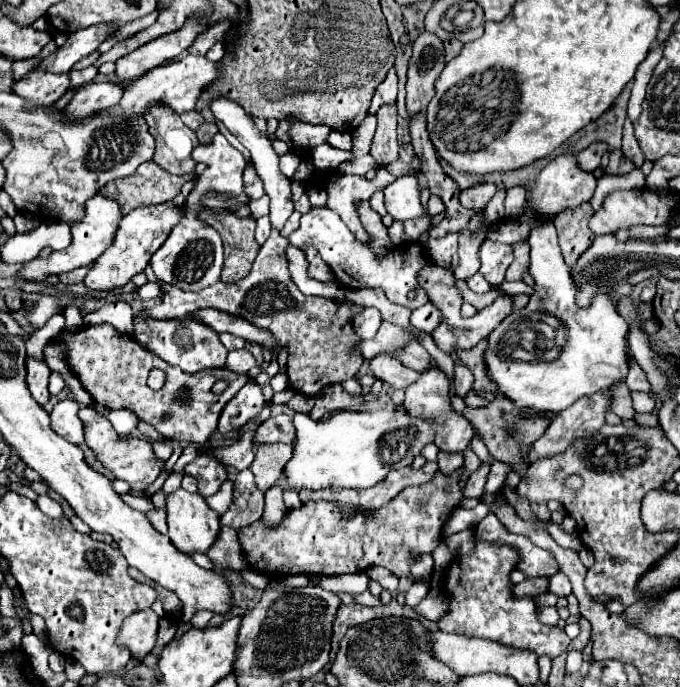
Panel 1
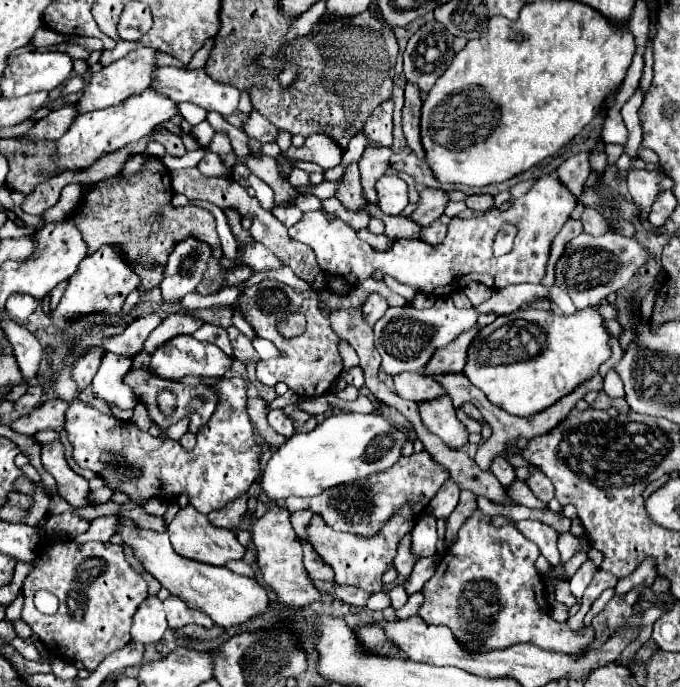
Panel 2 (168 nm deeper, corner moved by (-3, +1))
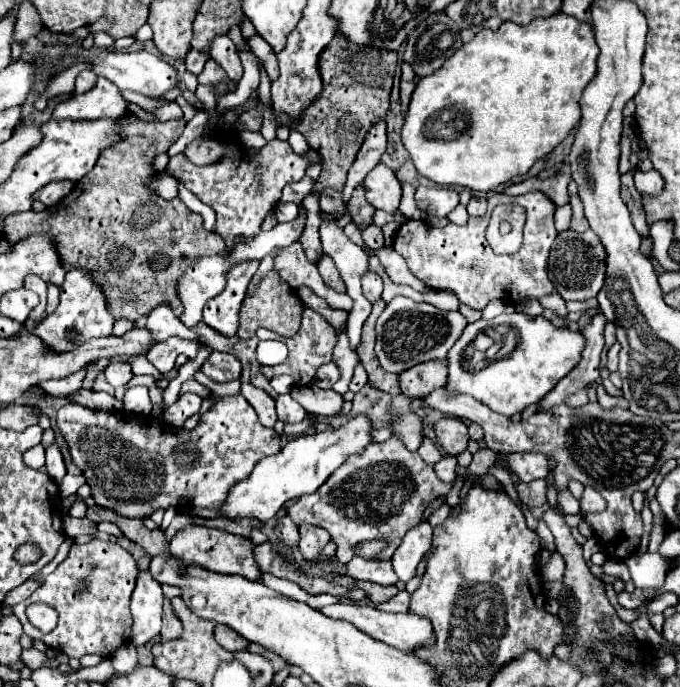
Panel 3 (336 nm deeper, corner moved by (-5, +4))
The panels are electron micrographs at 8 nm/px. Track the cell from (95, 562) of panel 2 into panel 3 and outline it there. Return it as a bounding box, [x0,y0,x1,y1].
[14,539,138,659]

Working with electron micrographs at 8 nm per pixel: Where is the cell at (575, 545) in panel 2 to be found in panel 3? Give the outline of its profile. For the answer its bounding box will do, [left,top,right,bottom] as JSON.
[544,551,566,581]

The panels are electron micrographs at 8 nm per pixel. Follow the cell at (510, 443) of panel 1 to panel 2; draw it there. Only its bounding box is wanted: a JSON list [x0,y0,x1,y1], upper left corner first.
[526,470,554,504]

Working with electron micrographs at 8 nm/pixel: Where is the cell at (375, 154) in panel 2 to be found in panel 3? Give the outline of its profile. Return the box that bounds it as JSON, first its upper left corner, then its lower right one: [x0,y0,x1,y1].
[348,183,374,229]

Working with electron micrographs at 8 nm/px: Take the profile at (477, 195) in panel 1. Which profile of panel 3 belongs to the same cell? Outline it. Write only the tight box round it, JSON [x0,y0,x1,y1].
[468,197,488,217]

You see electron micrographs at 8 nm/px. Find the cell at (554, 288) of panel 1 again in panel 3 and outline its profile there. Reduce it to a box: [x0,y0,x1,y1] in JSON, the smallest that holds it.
[446,313,586,417]

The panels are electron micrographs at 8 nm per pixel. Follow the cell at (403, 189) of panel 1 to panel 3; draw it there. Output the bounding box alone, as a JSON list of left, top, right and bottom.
[364,163,402,211]

